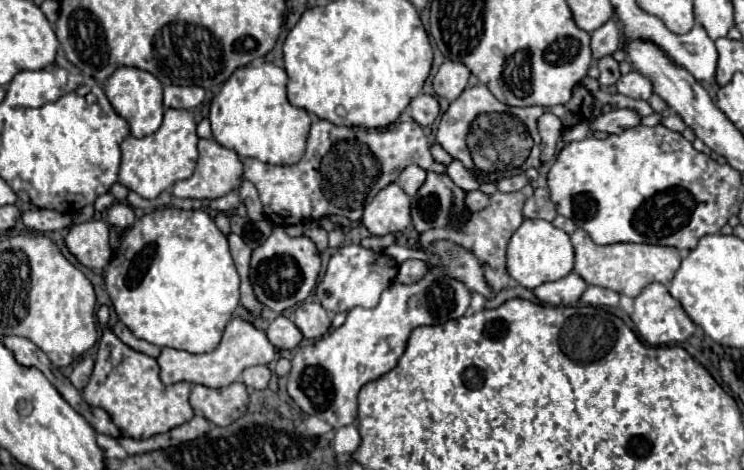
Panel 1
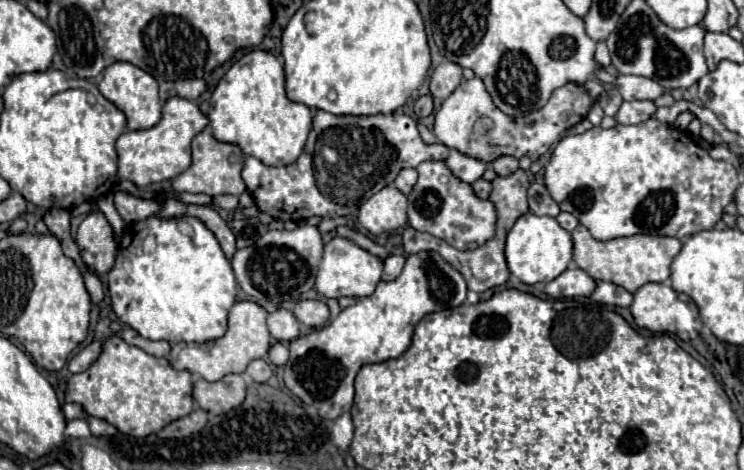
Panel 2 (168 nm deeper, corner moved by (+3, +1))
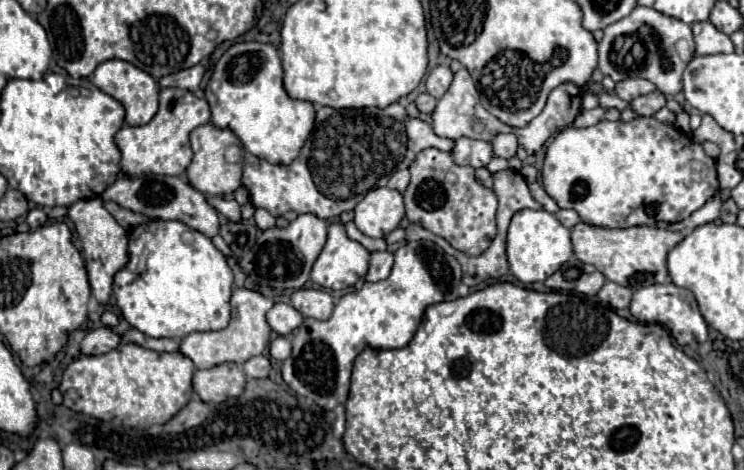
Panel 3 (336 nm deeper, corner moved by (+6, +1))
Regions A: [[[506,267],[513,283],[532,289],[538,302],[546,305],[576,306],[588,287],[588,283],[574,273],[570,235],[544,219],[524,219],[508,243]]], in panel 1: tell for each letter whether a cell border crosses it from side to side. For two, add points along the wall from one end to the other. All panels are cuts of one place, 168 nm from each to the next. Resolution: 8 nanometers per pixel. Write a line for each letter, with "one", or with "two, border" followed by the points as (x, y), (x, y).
A: two, border (573, 272), (569, 272), (556, 280), (543, 282), (532, 289)

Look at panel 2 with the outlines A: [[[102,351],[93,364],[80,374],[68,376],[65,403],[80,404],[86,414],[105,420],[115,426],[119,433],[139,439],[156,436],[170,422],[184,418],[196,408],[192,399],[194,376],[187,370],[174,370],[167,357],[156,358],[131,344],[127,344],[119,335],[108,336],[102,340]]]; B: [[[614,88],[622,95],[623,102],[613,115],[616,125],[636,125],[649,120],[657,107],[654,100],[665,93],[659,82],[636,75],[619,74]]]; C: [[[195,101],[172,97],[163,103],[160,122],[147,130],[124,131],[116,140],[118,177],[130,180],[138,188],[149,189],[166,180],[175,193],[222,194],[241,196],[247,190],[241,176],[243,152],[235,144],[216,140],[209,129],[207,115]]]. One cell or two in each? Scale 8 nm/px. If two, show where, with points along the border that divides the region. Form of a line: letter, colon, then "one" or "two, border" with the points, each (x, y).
A: one
B: two, border (623, 101), (632, 99), (652, 101)
C: two, border (208, 127), (190, 142), (189, 165), (169, 183)

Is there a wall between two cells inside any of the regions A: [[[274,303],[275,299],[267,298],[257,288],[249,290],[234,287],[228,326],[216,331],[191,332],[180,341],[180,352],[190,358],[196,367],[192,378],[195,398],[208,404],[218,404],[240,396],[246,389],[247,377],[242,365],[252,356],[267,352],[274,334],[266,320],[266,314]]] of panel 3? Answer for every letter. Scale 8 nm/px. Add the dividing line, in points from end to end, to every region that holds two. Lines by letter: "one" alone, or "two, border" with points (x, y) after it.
A: two, border (241, 365), (234, 361), (222, 361), (205, 369), (196, 369)

